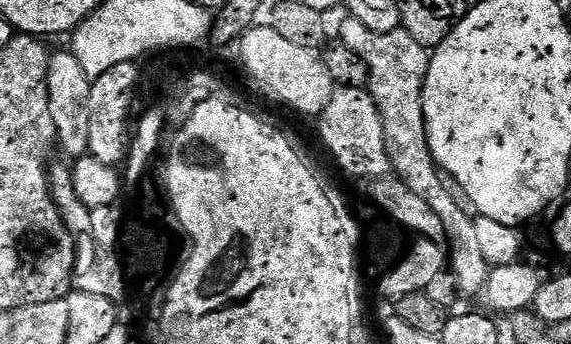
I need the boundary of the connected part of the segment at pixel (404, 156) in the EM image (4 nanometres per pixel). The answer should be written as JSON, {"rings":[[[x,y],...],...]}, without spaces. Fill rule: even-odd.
{"rings":[[[345,16],[341,22],[340,41],[351,48],[351,52],[363,56],[363,64],[367,64],[369,69],[367,91],[382,118],[385,148],[392,173],[439,216],[445,233],[444,241],[451,251],[451,271],[459,276],[466,295],[480,295],[489,278],[489,270],[480,246],[476,221],[463,212],[463,208],[459,208],[457,201],[445,191],[442,171],[429,147],[421,90],[425,87],[425,77],[429,71],[430,51],[420,46],[403,28],[395,32],[371,32],[367,24],[359,24],[359,20],[352,16]]]}

